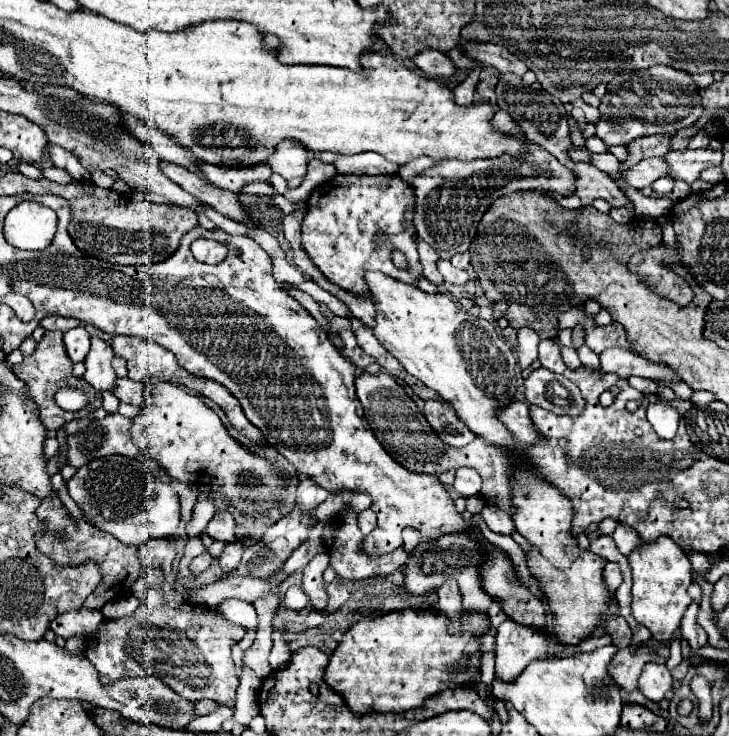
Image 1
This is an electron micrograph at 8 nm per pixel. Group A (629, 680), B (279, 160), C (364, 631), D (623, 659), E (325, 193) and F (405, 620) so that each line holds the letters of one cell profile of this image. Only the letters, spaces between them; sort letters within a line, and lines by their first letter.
A D
B
C F
E

